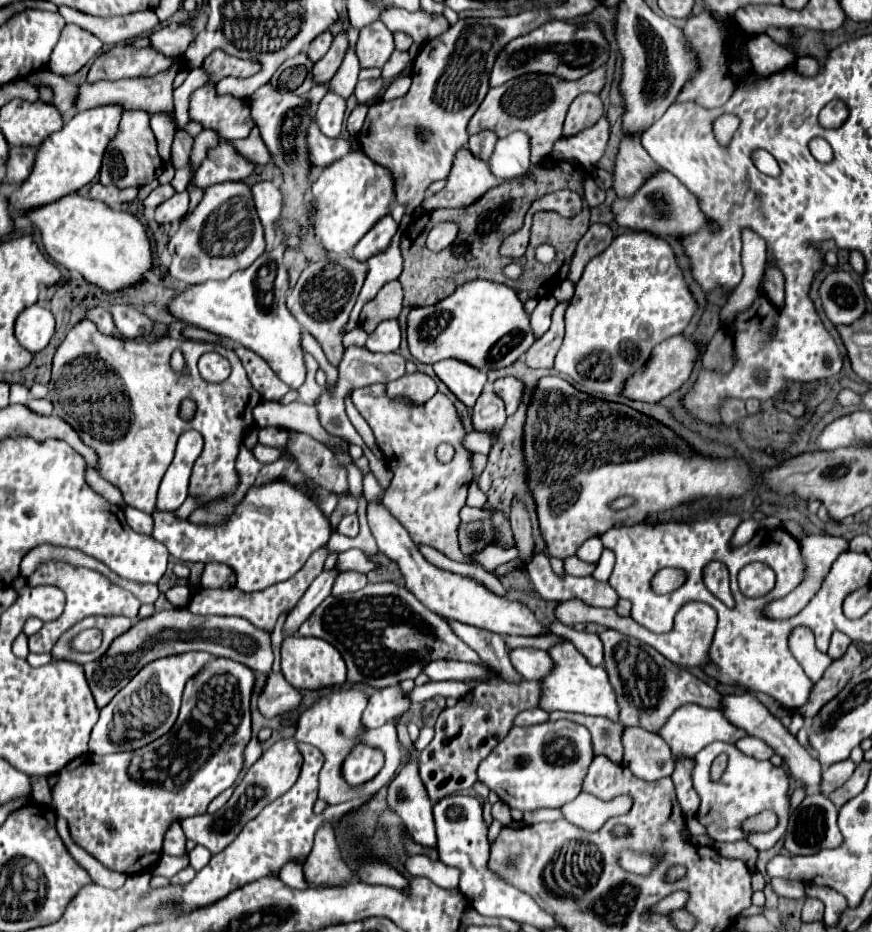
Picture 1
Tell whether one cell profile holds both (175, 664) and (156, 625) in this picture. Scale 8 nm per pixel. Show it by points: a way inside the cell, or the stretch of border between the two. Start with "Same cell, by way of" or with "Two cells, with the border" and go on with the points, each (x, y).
Two cells, with the border (107, 705), (138, 674), (140, 669), (143, 669), (148, 663), (156, 659), (198, 651), (209, 653), (211, 656)

